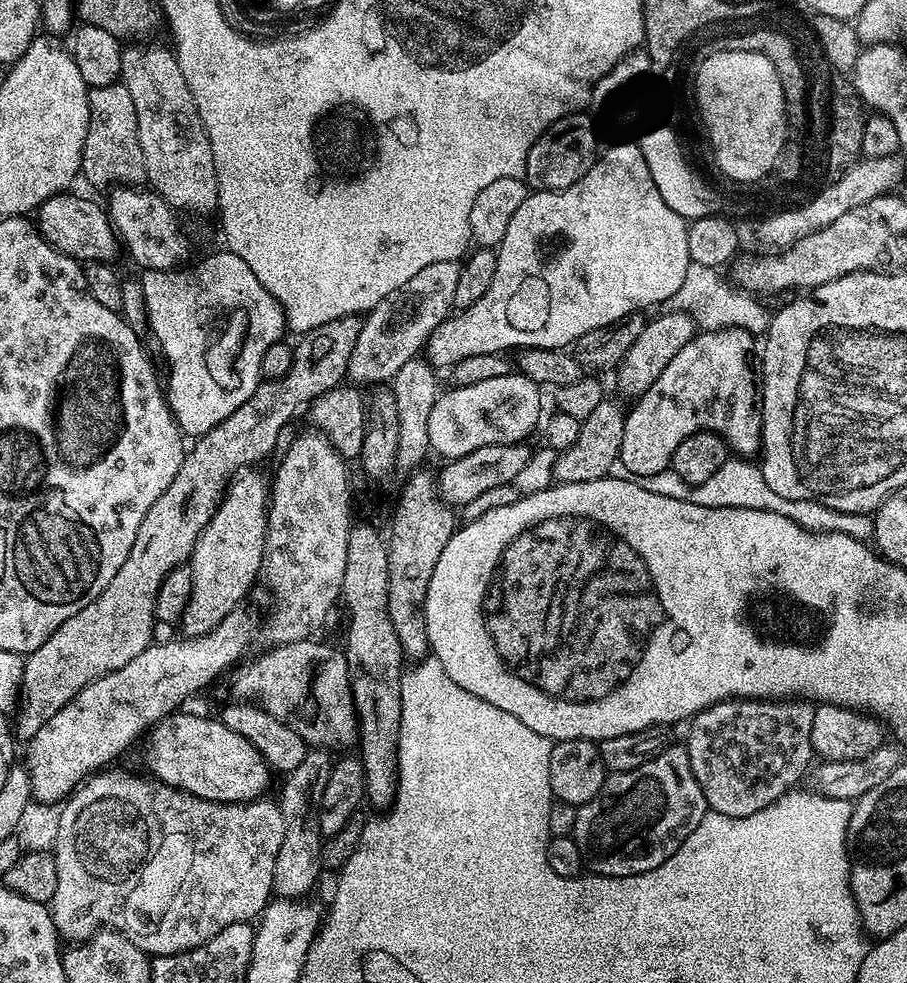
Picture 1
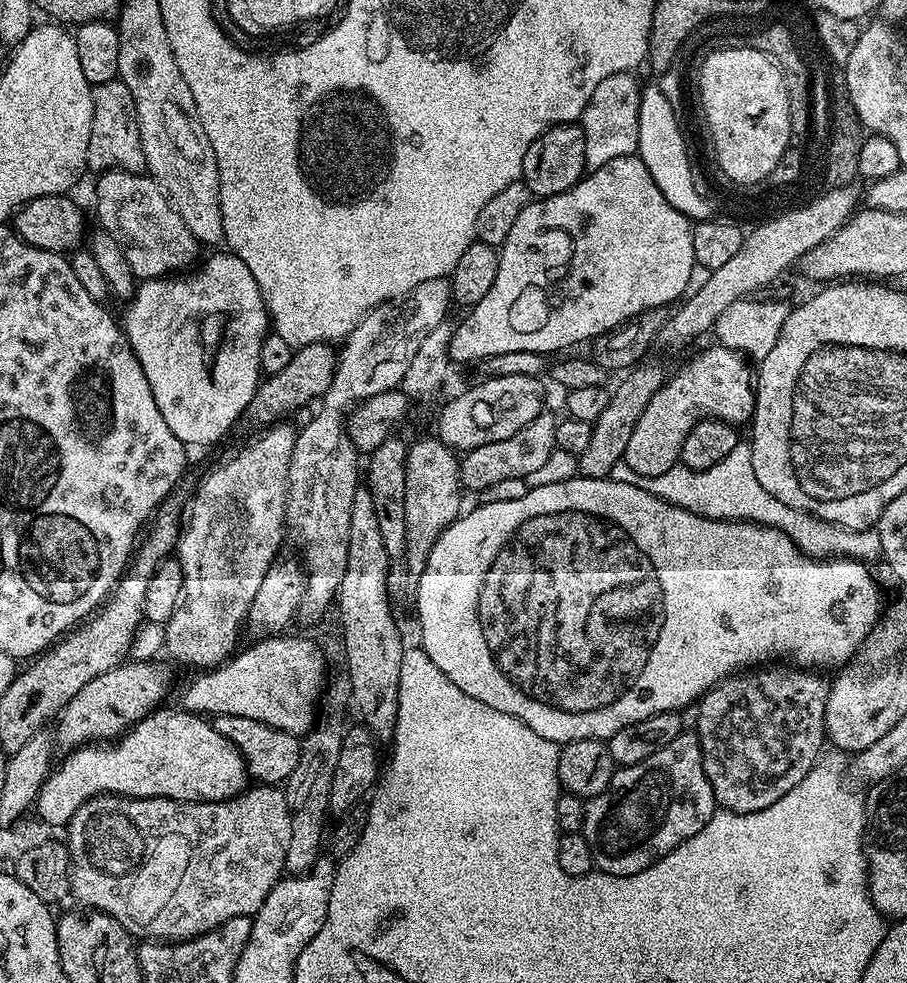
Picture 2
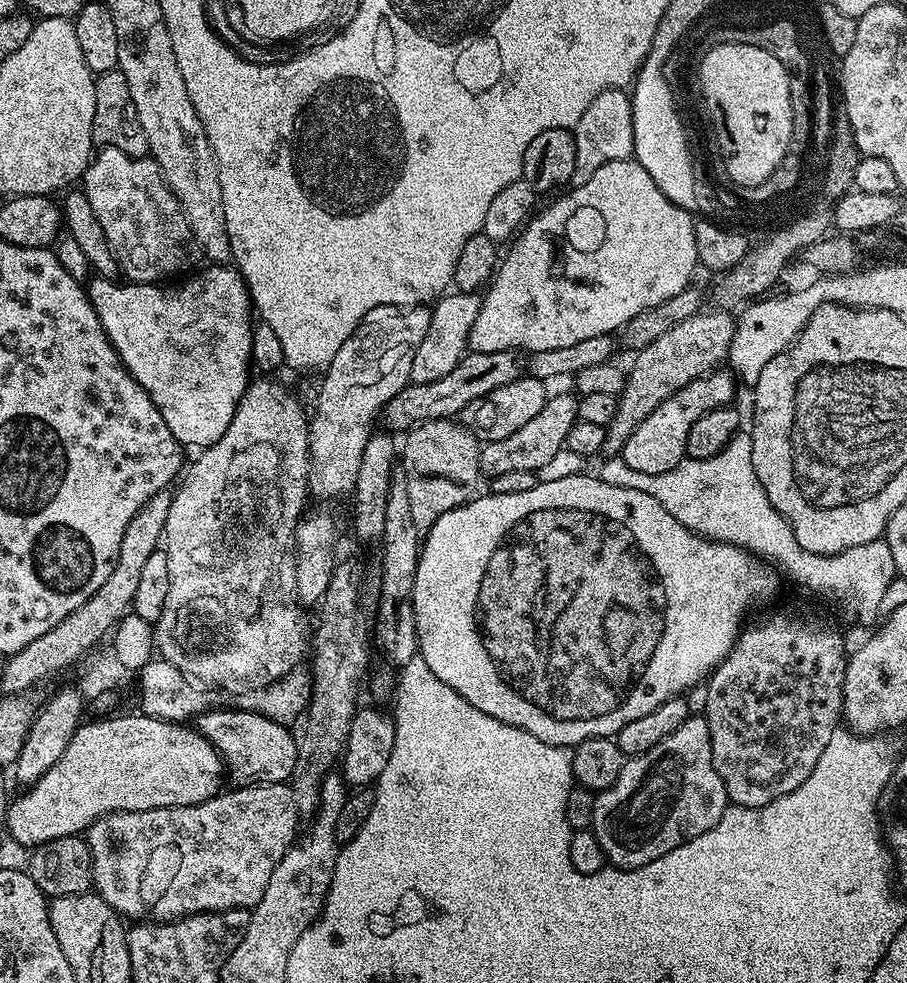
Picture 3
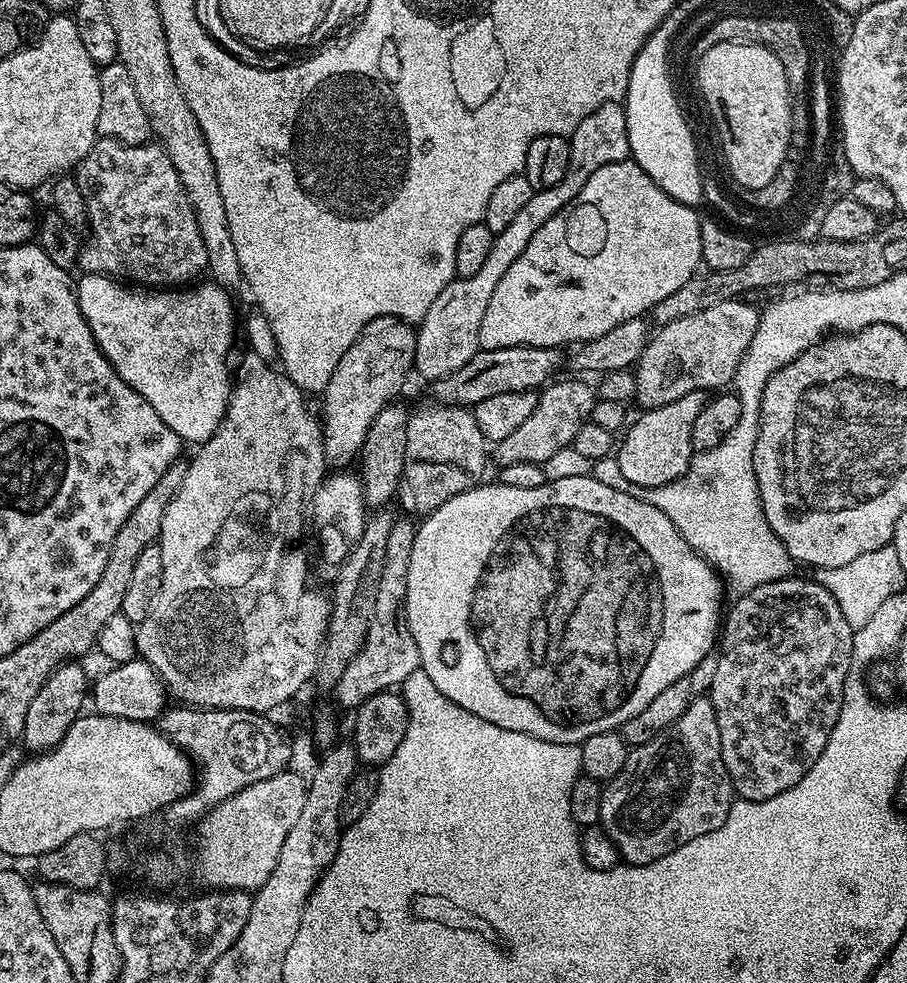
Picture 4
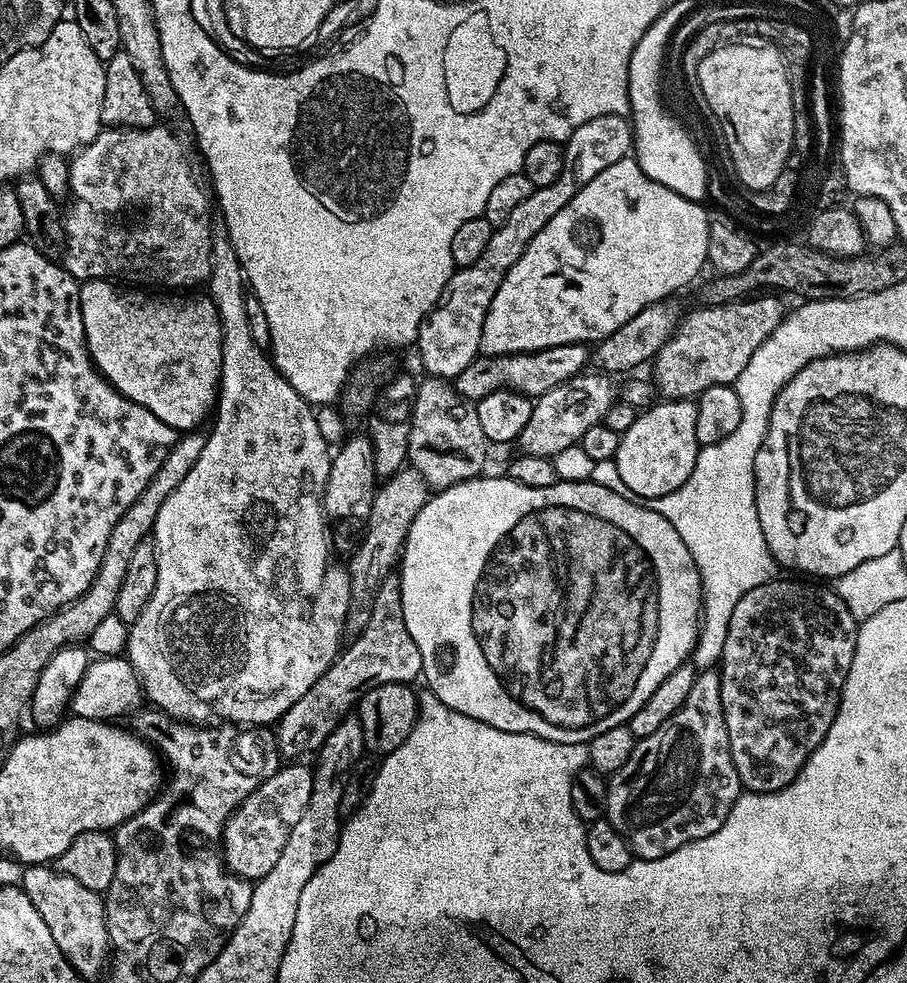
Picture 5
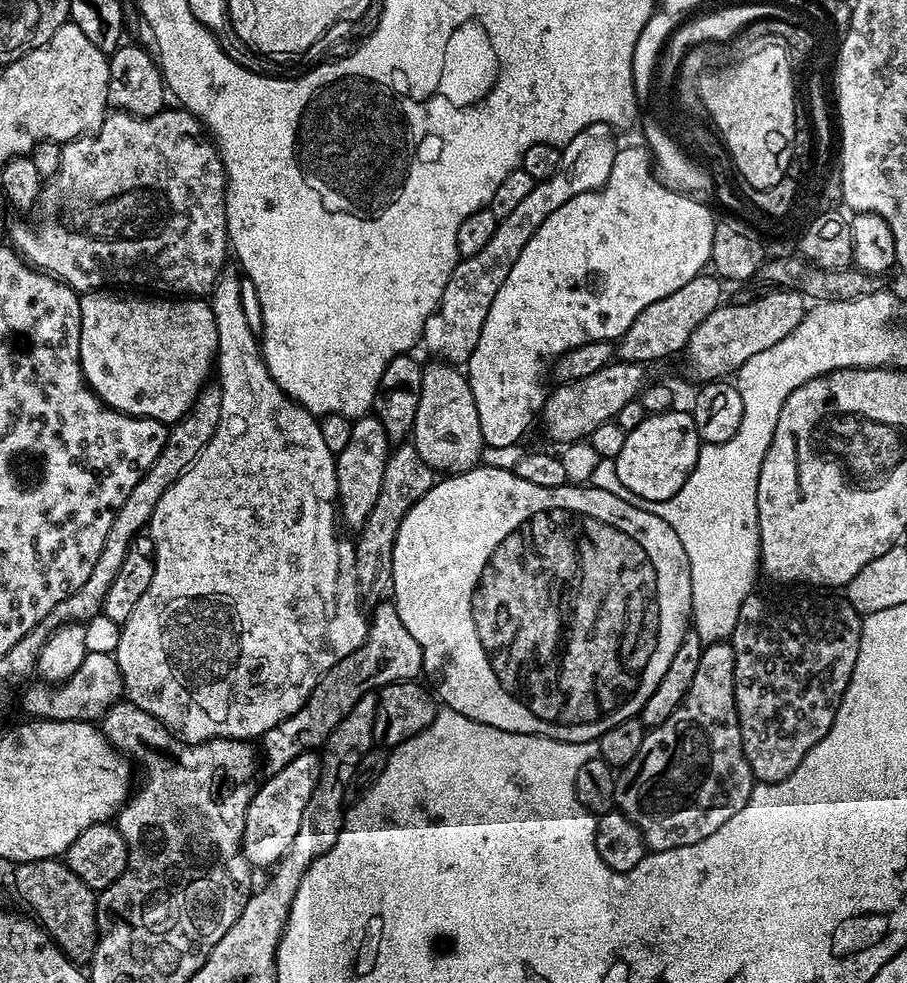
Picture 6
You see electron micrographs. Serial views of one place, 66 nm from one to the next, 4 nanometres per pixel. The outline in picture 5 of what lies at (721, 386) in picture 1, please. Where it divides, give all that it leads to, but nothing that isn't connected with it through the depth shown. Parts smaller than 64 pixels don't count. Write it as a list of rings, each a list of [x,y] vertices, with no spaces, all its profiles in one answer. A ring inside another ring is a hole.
[[[668,398],[643,409],[637,415],[634,426],[620,433],[614,467],[617,478],[625,484],[623,487],[644,502],[655,502],[662,494],[678,490],[678,486],[690,478],[690,470],[694,470],[694,462],[702,447],[698,442],[697,430],[695,399]]]

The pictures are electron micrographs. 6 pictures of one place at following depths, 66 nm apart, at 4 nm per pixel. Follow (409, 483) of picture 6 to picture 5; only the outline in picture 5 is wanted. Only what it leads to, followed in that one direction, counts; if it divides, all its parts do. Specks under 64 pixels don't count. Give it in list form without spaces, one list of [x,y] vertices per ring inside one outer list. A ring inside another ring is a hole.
[[[405,466],[392,476],[387,477],[377,487],[370,508],[369,520],[360,536],[352,561],[348,564],[348,608],[346,607],[346,624],[349,629],[359,630],[370,622],[370,610],[374,606],[374,594],[378,594],[378,586],[388,576],[393,575],[402,555],[404,540],[408,536],[410,526],[428,501],[430,489],[428,483],[410,466]]]

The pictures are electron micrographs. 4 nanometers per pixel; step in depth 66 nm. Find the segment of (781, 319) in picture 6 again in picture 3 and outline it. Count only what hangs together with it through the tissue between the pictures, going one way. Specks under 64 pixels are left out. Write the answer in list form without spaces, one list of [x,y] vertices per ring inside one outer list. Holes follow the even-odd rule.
[[[701,310],[696,315],[686,318],[686,322],[678,322],[672,330],[666,330],[662,338],[650,342],[640,352],[635,353],[632,369],[627,369],[624,377],[624,388],[616,401],[614,418],[604,429],[603,455],[619,457],[624,451],[624,443],[630,434],[644,419],[666,398],[670,398],[678,390],[682,390],[690,382],[700,376],[719,369],[727,361],[728,351],[736,333],[736,320],[724,310]]]

